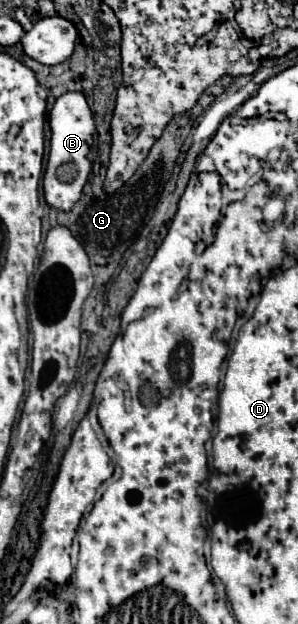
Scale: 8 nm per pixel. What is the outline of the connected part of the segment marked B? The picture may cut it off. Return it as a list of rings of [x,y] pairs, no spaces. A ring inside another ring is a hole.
[[[83,92],[61,94],[49,112],[49,124],[51,124],[51,150],[45,176],[42,178],[43,194],[49,206],[69,210],[81,196],[81,190],[89,178],[91,164],[97,152],[95,120]]]

